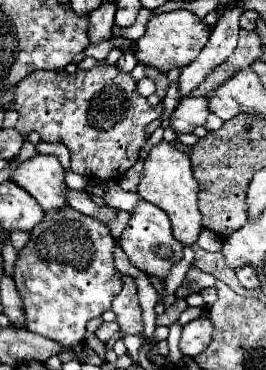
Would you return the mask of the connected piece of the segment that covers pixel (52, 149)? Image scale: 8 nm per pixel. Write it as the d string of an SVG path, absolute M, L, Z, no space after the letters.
M38 142L36 144L36 150L40 152L40 154L52 154L52 156L56 156L60 162L62 162L62 168L64 170L70 170L70 154L68 154L68 148L64 148L62 144L46 144L46 142Z

